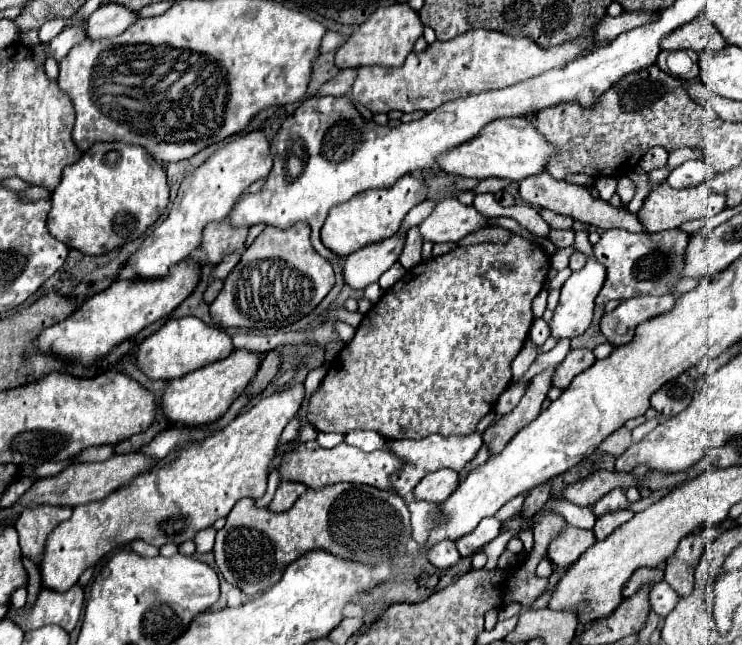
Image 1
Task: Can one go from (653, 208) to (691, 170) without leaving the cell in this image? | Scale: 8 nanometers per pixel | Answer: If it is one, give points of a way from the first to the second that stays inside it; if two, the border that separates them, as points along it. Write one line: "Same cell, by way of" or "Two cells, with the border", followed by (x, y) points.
Two cells, with the border (664, 181), (674, 189), (687, 189), (688, 187), (700, 185), (700, 183), (704, 183), (704, 181), (708, 182)

